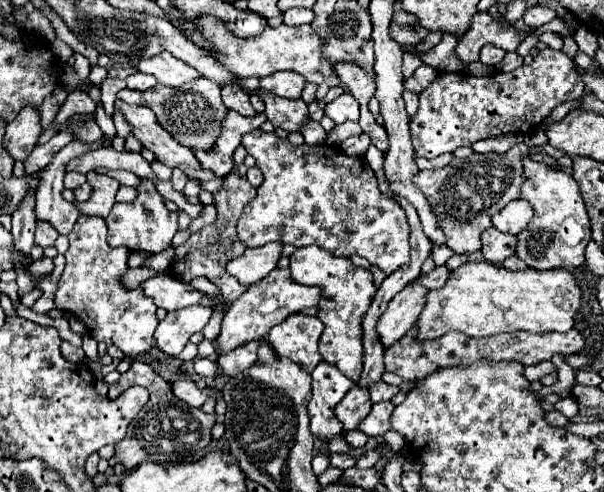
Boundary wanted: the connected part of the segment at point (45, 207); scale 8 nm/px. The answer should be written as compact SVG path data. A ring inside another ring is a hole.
M101 140L101 142L95 142L95 144L81 144L81 142L69 142L63 150L59 150L55 156L53 156L53 162L43 170L43 172L39 172L39 178L41 178L41 184L39 184L39 190L37 190L37 196L35 196L35 216L37 216L37 220L41 220L41 222L47 222L47 224L51 224L59 234L69 234L71 230L73 230L73 226L75 226L75 220L81 216L81 212L77 210L77 206L71 204L71 202L67 202L65 198L62 196L62 191L64 189L64 177L66 175L65 166L67 166L67 162L69 160L73 160L73 158L77 158L77 156L81 156L83 152L87 152L87 150L93 150L93 148L103 148L105 144L109 144L109 142L105 142L105 140Z

